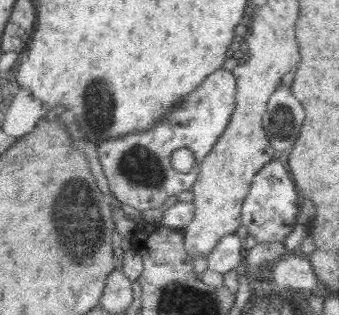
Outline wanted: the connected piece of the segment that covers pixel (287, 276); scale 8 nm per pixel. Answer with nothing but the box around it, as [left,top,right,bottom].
[274,252,321,294]

